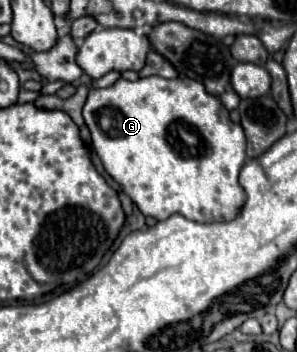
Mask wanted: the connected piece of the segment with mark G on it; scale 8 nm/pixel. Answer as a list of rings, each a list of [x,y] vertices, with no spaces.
[[[160,76],[138,78],[136,82],[120,78],[112,88],[92,88],[82,116],[104,170],[124,188],[144,216],[166,220],[172,214],[182,214],[190,220],[210,222],[230,220],[242,208],[244,192],[238,184],[238,174],[246,160],[246,138],[242,126],[230,120],[228,110],[200,82],[190,78],[166,80]]]

